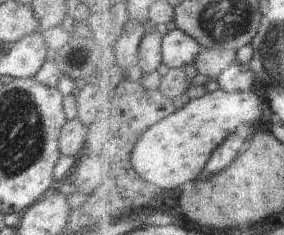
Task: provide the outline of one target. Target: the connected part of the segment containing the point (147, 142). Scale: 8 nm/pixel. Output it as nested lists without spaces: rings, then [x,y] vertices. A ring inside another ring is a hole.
[[[226,90],[208,92],[191,99],[178,113],[166,121],[150,127],[133,151],[133,164],[148,182],[164,189],[180,189],[184,183],[200,179],[212,153],[232,135],[240,131],[244,123],[258,123],[264,117],[264,99],[256,93],[230,93]]]

